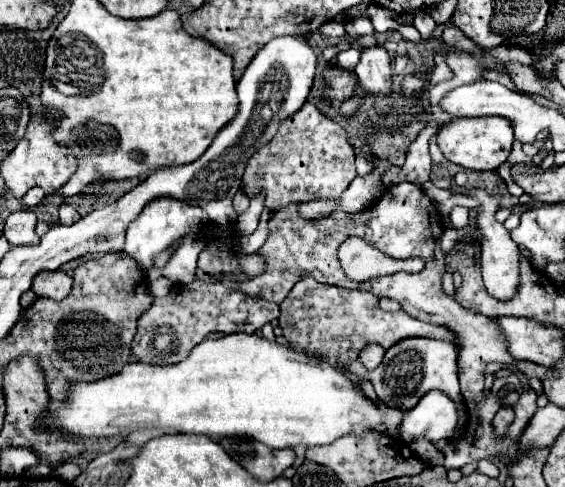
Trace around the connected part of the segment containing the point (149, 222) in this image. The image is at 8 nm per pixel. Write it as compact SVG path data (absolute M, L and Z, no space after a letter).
M164 197L164 199L152 199L148 203L148 207L144 207L142 213L128 225L124 251L128 255L132 255L140 263L140 267L144 267L148 271L152 267L154 255L158 255L164 249L168 249L180 237L184 237L184 235L200 229L204 223L208 223L208 215L200 207L192 207L188 203L182 203L178 199L168 199L168 197Z

